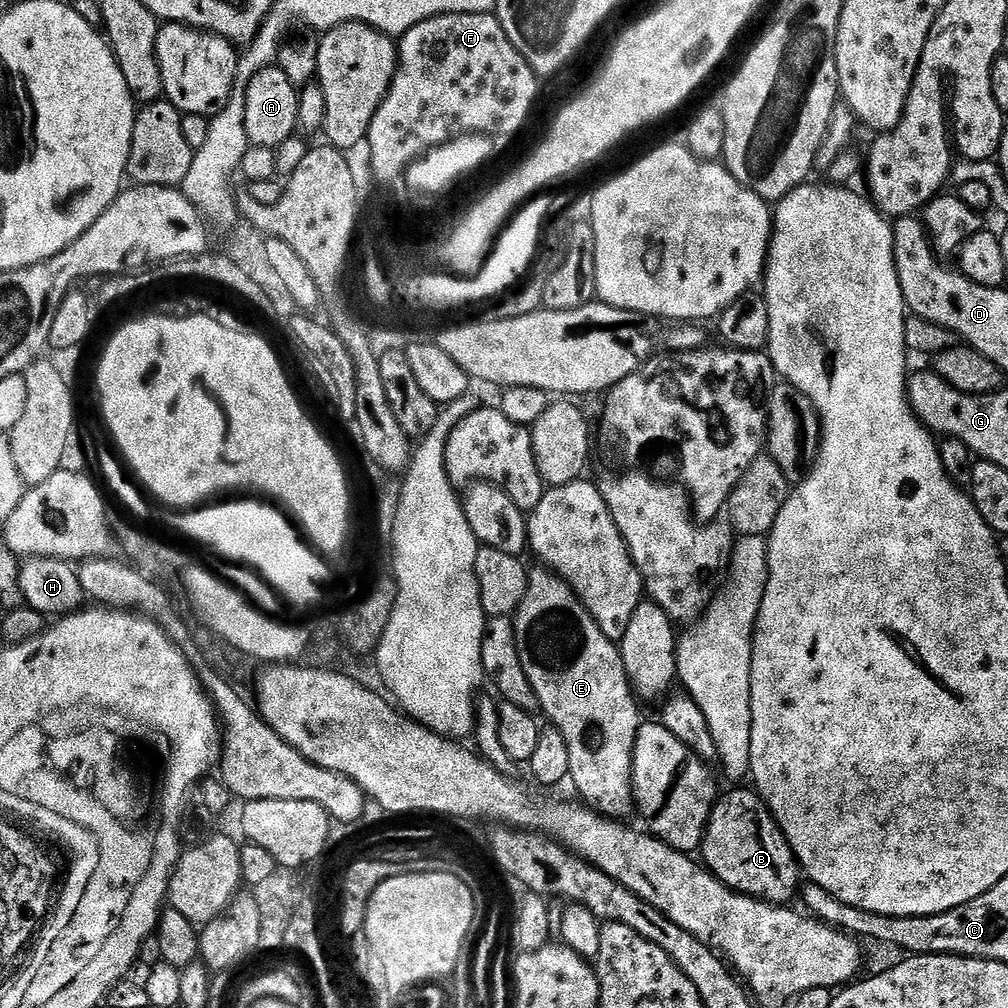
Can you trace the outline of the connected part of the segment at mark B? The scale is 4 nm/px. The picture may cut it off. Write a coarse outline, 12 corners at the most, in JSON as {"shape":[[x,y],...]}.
{"shape":[[759,792],[717,799],[698,849],[735,892],[787,905],[802,884]]}

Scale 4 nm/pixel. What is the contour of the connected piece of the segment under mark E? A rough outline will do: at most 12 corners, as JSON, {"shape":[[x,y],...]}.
{"shape":[[529,571],[512,625],[568,780],[633,815],[641,705],[617,641]]}

